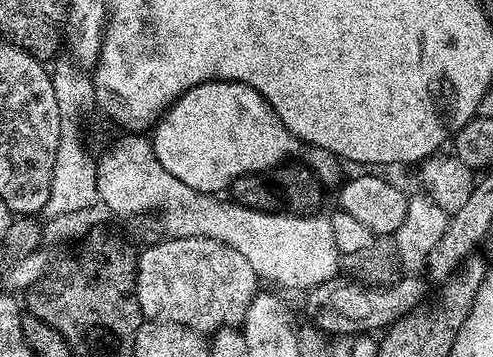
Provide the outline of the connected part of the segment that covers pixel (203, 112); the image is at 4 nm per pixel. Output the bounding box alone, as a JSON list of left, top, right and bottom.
[151,79,299,193]

